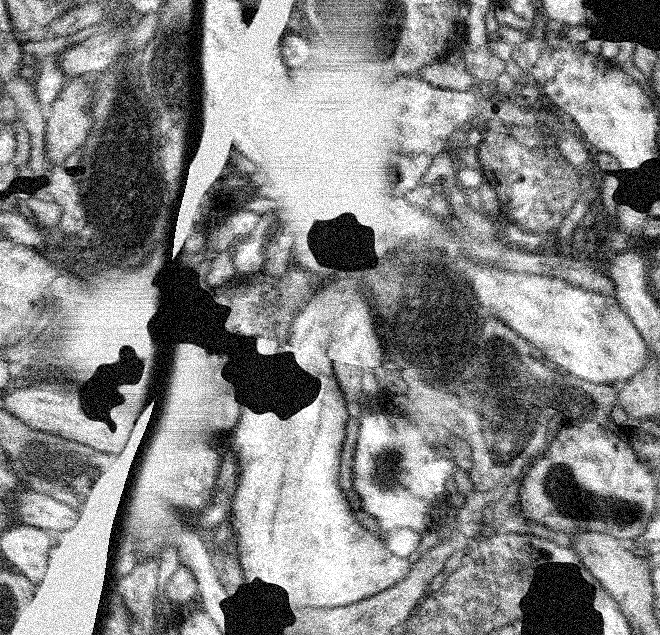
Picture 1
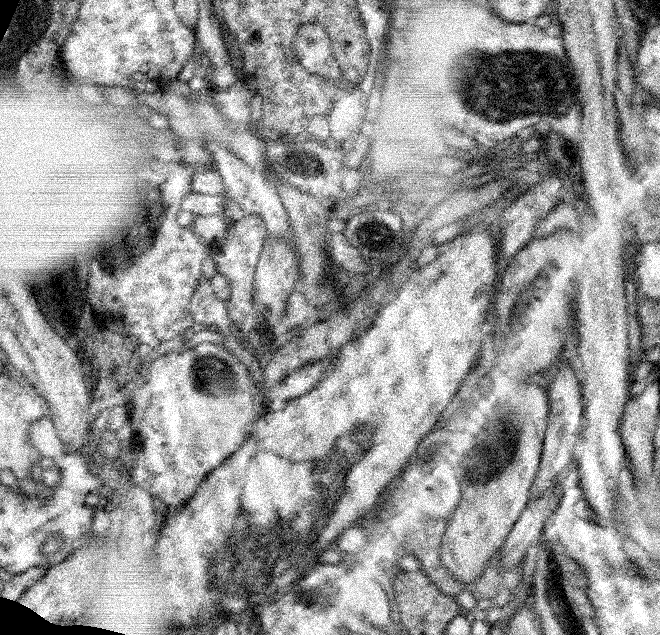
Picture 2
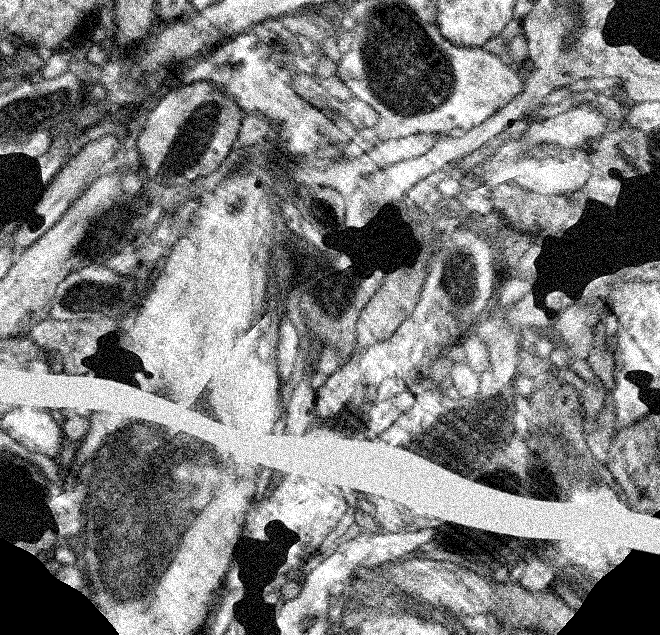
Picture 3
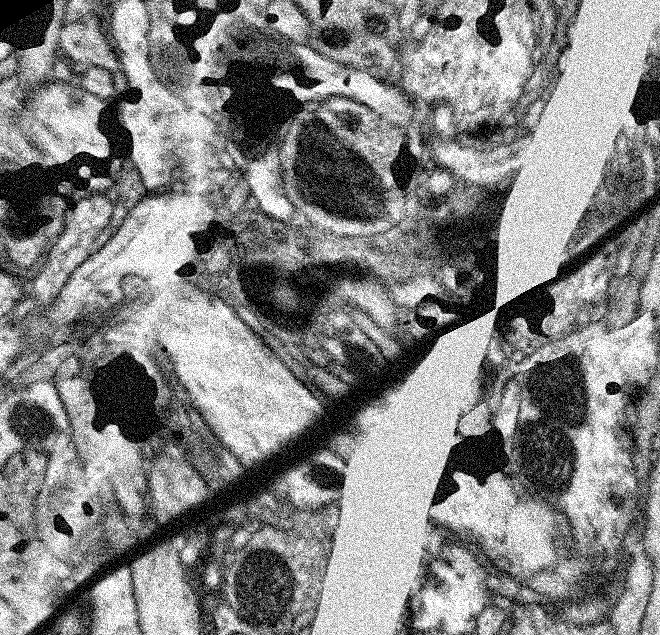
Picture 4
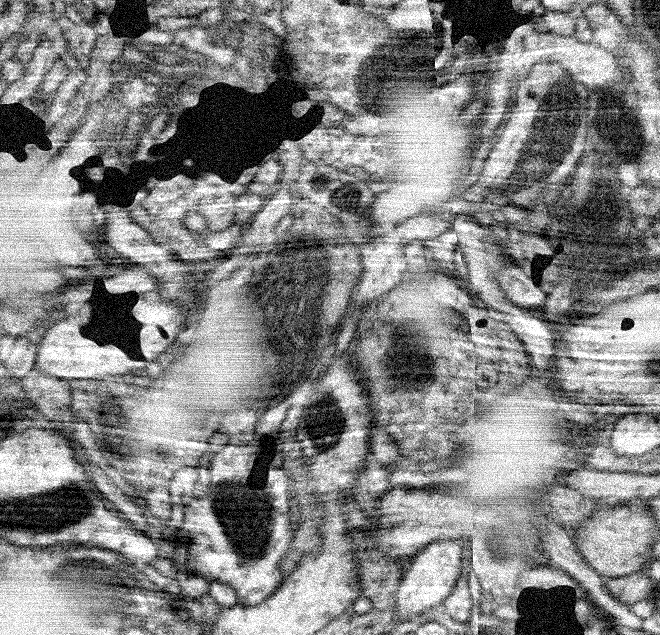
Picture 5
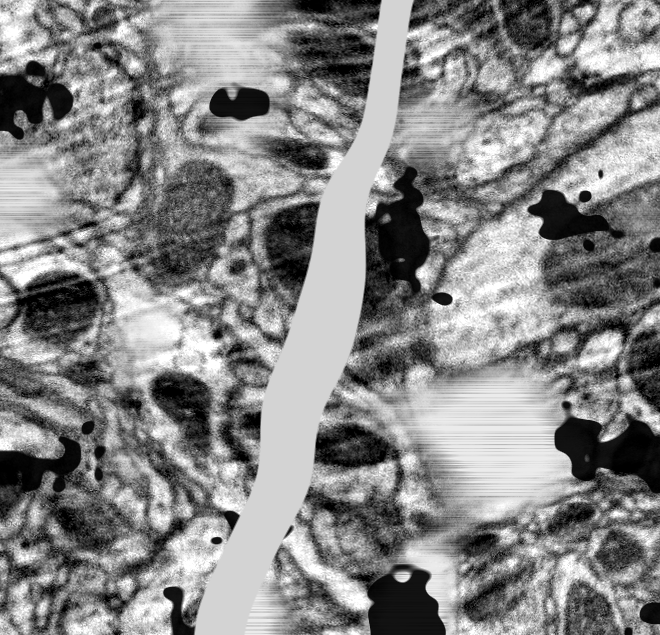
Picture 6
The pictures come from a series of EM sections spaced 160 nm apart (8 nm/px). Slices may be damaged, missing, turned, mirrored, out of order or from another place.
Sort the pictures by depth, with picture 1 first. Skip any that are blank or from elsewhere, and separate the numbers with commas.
1, 5, 6, 3, 2, 4

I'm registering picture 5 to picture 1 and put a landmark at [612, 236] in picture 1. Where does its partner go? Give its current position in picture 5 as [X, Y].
[94, 250]

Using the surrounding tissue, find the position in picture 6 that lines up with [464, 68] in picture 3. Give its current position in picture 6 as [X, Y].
[17, 282]

